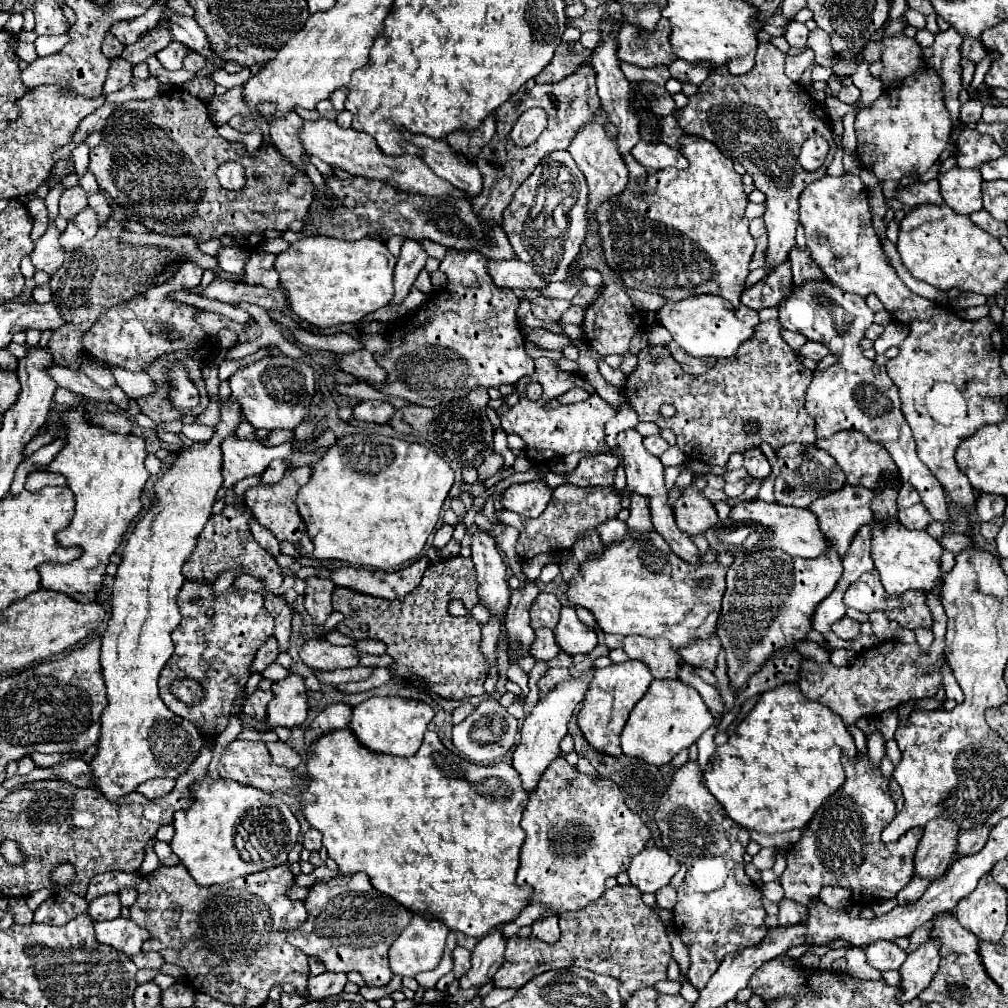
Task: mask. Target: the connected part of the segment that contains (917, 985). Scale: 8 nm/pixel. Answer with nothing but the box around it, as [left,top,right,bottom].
[898,939,938,1003]

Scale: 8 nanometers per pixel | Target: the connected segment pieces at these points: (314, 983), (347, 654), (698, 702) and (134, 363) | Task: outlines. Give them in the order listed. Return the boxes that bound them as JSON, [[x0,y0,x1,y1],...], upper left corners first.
[[306,973,346,1001],[300,639,358,671],[620,681,714,765],[82,287,206,373]]

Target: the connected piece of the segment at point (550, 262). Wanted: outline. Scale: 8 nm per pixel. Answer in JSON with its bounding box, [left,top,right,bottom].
[502,151,588,281]

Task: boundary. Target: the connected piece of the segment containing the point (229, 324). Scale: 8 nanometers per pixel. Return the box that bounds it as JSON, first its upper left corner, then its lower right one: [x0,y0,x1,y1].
[198,311,246,335]

